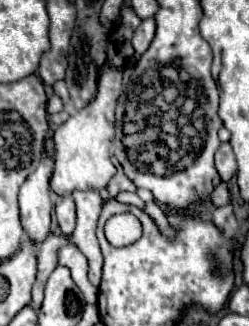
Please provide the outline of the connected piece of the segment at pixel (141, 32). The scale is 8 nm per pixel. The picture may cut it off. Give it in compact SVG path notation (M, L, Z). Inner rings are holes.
M144 19L142 25L136 29L136 33L132 37L132 45L134 45L138 55L142 55L150 47L150 43L154 39L154 33L156 33L156 21L154 19Z

